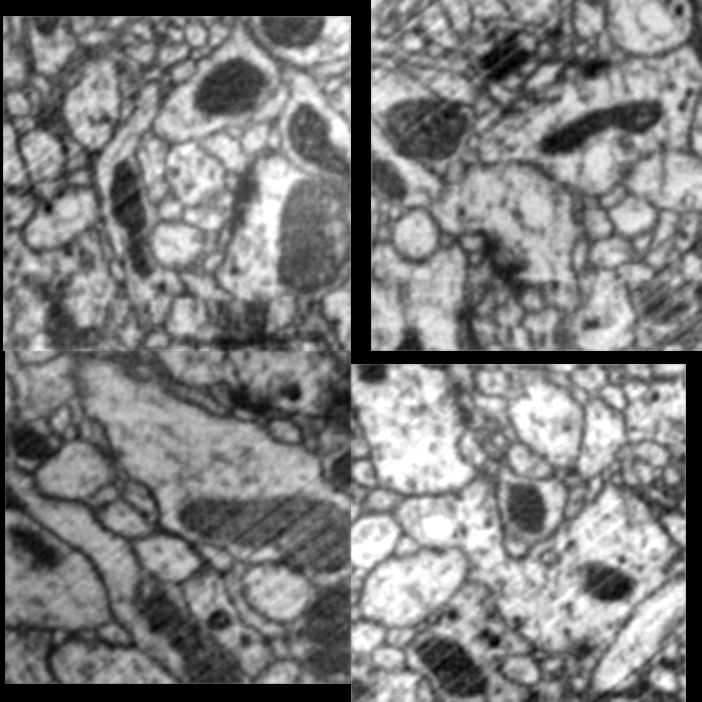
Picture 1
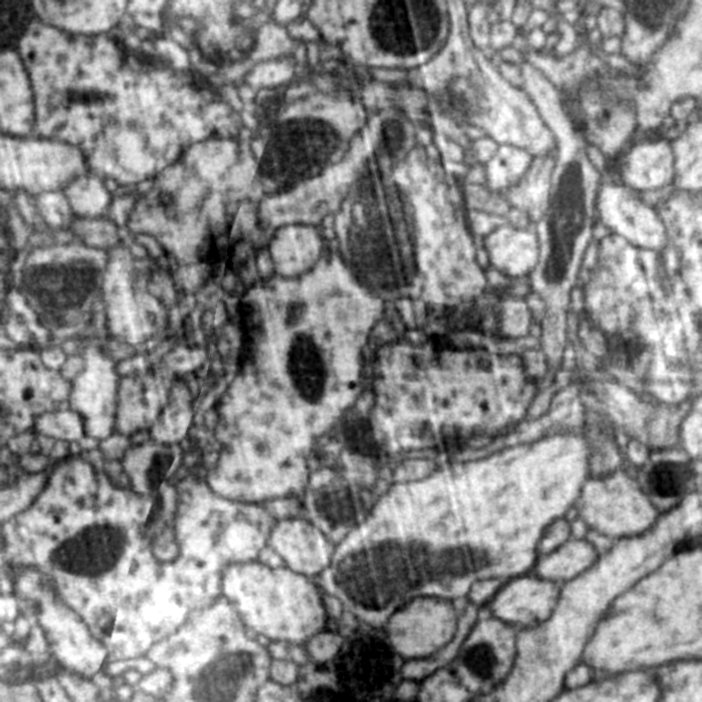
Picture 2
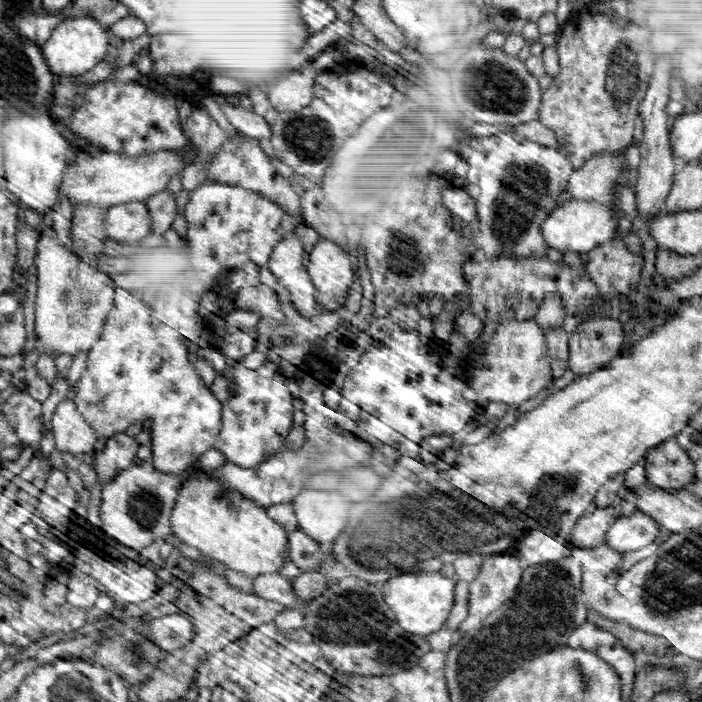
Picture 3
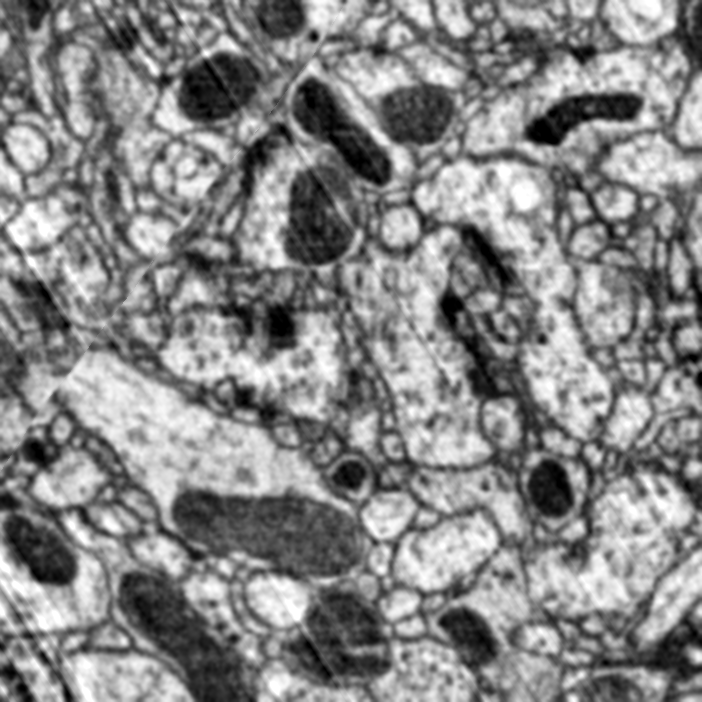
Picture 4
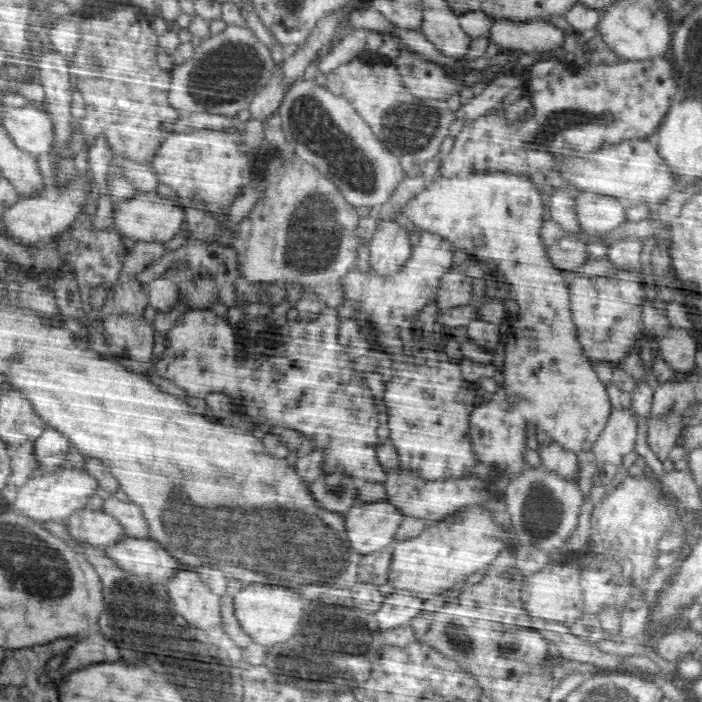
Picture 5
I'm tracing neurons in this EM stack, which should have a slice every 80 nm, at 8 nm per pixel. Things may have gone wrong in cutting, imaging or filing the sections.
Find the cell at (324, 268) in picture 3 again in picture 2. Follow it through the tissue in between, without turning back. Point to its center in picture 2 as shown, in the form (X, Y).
(294, 249)

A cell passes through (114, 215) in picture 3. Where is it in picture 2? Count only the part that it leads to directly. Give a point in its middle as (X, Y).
(87, 198)

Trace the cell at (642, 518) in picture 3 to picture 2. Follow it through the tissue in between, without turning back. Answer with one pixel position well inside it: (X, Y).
(576, 556)

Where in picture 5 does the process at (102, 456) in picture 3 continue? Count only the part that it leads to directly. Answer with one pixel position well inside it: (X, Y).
(555, 458)

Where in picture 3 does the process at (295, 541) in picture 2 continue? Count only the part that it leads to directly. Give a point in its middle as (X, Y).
(321, 514)

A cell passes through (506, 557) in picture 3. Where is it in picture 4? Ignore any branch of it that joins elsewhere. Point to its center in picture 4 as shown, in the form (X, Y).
(206, 592)

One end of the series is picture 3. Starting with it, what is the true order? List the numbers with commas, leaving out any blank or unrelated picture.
3, 5, 4, 1, 2

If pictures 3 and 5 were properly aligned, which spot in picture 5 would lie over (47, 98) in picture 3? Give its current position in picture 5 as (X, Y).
(670, 86)

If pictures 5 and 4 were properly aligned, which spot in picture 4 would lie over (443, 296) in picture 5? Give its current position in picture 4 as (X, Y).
(451, 283)

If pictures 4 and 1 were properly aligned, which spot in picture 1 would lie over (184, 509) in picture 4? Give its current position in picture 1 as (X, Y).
(181, 503)

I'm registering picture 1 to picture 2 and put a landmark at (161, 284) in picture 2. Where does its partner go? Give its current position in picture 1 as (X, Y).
(566, 302)

